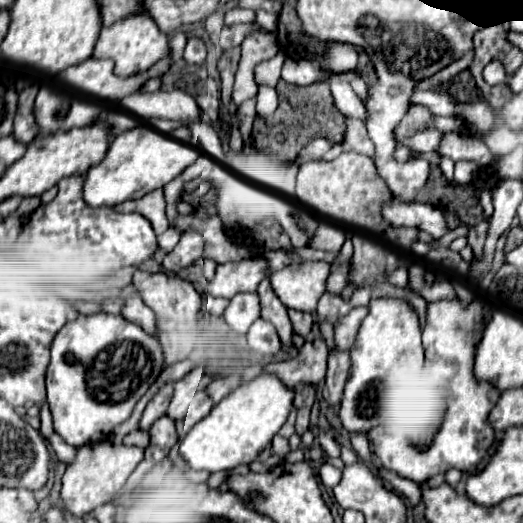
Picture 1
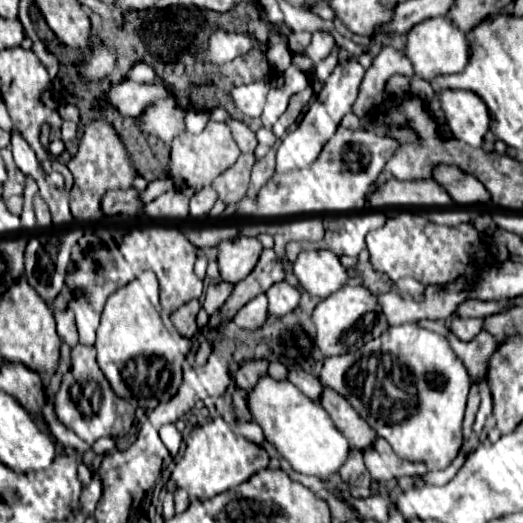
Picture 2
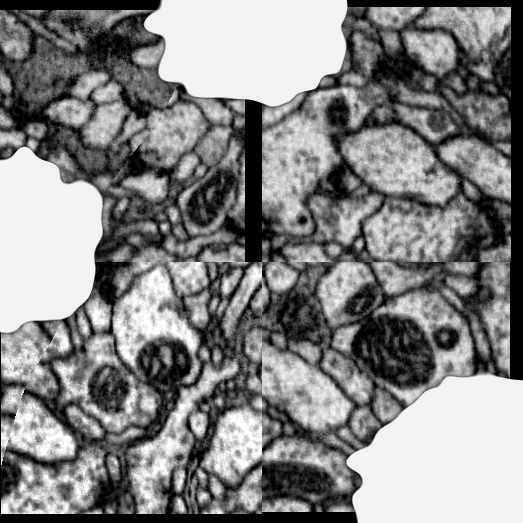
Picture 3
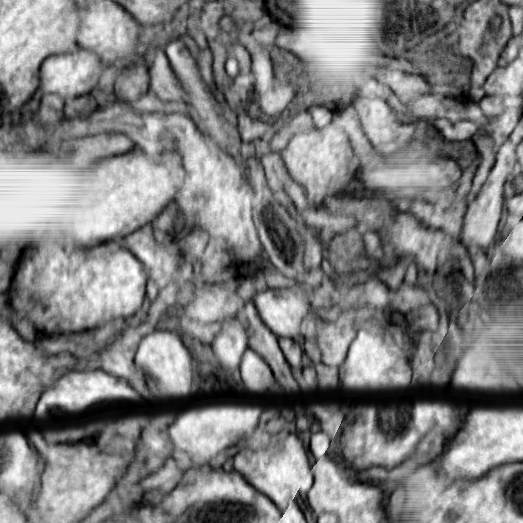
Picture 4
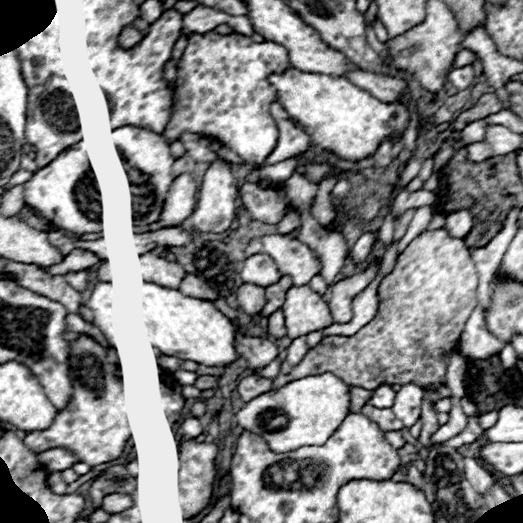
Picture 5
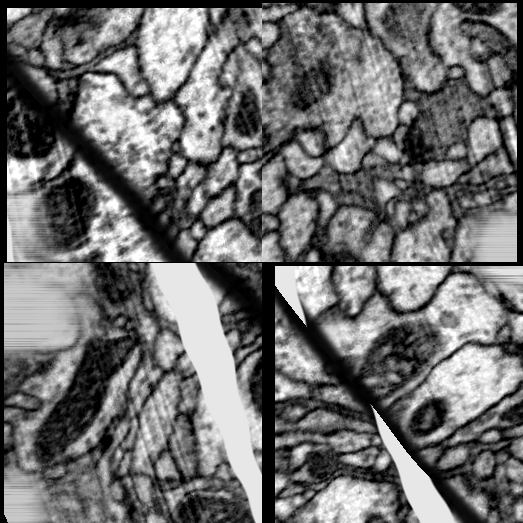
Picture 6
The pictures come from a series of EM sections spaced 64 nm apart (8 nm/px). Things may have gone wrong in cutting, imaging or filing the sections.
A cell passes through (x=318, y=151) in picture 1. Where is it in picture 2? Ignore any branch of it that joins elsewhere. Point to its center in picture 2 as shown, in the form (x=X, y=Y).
(x=196, y=120)

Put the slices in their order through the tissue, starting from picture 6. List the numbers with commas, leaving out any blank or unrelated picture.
6, 5, 1, 4, 3, 2

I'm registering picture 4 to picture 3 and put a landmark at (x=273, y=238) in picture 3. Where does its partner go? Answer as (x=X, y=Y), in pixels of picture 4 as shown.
(x=232, y=284)

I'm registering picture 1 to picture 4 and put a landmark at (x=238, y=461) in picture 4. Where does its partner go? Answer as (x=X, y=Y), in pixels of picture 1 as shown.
(x=237, y=481)

